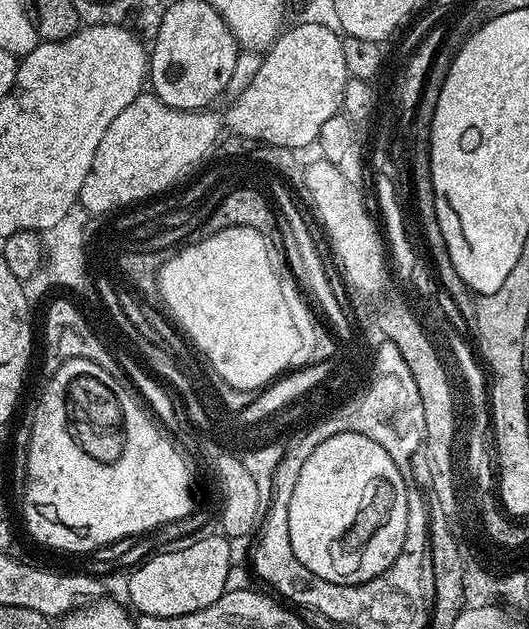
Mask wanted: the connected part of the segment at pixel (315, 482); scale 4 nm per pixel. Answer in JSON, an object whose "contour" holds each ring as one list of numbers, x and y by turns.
{"contour":[[341,432,336,436,329,437,328,440,321,441,317,449,309,456,309,461,305,461,301,474,297,477,297,486,293,488,293,497,289,497,289,541,293,545,293,553,297,553,297,561,309,569,309,573,317,573,317,577,325,577,325,581,336,583,337,585,349,585,355,587,358,583,369,581,378,575,388,574,394,568,395,562,403,554,405,541,405,509,407,508,408,483,402,479,401,470,398,469,389,453,377,445,372,438,363,437,359,433]]}

